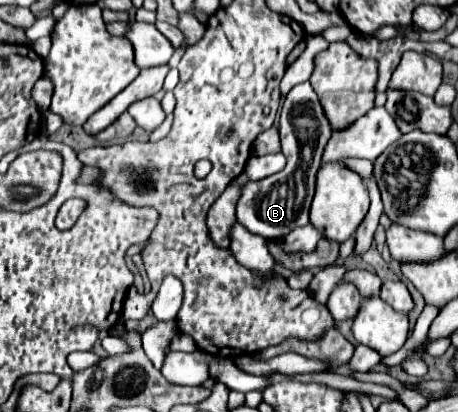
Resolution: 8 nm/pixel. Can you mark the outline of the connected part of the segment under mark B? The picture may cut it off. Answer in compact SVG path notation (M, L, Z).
M300 83L290 89L280 111L280 141L282 153L288 159L288 165L266 179L248 181L240 185L240 197L236 203L236 219L248 231L262 235L264 239L276 239L308 223L308 211L314 195L316 171L322 163L322 151L332 135L330 121L324 115L324 109L310 87L310 83Z

